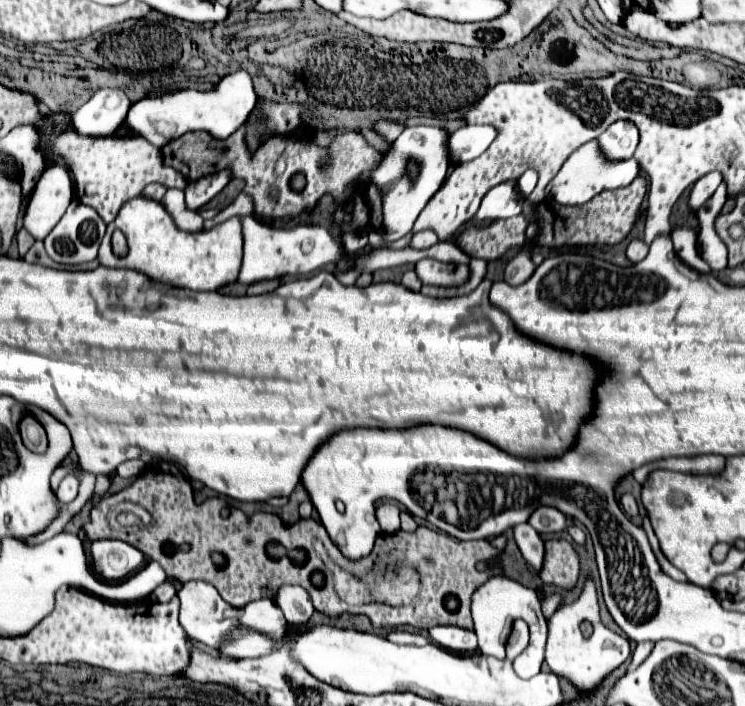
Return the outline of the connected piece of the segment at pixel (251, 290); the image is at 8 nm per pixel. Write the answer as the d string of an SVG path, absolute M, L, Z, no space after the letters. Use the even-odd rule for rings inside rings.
M261 281L261 283L255 283L255 285L249 285L247 287L247 295L263 295L263 293L269 293L273 289L279 287L279 281Z

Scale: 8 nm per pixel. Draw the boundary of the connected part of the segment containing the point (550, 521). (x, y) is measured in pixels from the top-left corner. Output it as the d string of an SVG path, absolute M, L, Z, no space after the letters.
M537 507L531 517L529 517L531 527L535 527L535 531L539 533L555 533L555 531L563 531L565 523L559 523L559 511L555 507Z

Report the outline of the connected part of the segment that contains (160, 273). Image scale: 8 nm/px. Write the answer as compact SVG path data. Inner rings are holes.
M135 197L125 207L121 207L117 219L107 225L107 233L99 247L99 263L105 267L133 267L151 275L159 283L173 287L187 287L193 291L217 291L219 287L233 283L241 267L241 225L239 217L233 217L225 223L219 223L207 231L185 233L179 231L161 207L161 203ZM119 229L127 237L127 255L117 257L111 251L111 233Z

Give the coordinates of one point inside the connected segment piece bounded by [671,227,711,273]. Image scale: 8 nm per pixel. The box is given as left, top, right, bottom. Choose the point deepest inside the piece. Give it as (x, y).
(685, 239)

